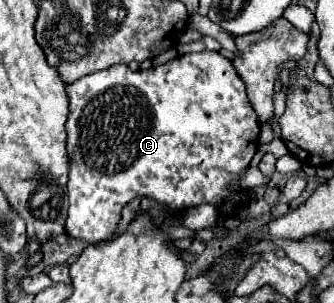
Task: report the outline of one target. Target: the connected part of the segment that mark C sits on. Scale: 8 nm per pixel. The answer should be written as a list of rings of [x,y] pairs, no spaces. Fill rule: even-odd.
[[[204,50],[204,52],[198,52],[198,54],[184,54],[184,56],[178,56],[178,58],[170,60],[168,64],[154,66],[150,70],[138,70],[138,72],[132,72],[126,64],[116,64],[108,70],[88,74],[88,76],[76,80],[74,84],[68,84],[66,94],[68,94],[68,100],[70,100],[70,116],[68,116],[68,122],[66,122],[68,156],[70,156],[70,180],[68,180],[70,208],[68,208],[68,220],[66,220],[66,234],[68,236],[72,236],[76,240],[82,240],[86,244],[96,244],[96,242],[102,242],[102,240],[110,238],[114,234],[118,222],[120,222],[122,208],[138,196],[152,196],[152,198],[156,198],[158,202],[164,202],[166,206],[170,206],[176,212],[182,212],[184,208],[198,206],[198,204],[216,204],[216,208],[222,216],[232,216],[236,212],[236,208],[242,204],[242,194],[238,190],[232,190],[232,184],[250,166],[250,160],[254,158],[254,154],[258,150],[260,124],[258,124],[258,116],[252,110],[252,104],[248,100],[244,80],[240,80],[232,62],[226,56],[222,56],[220,52]]]

